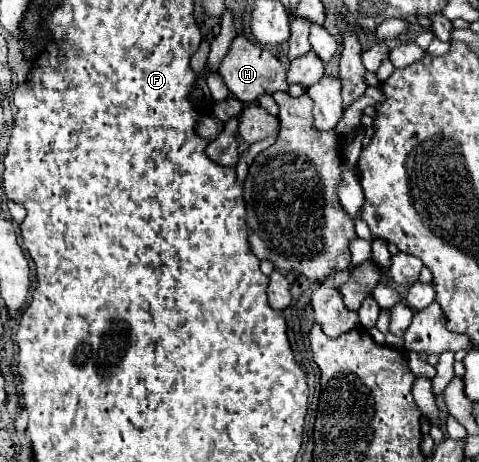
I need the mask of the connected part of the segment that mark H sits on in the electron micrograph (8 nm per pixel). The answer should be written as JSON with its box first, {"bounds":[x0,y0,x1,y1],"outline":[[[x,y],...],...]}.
{"bounds":[219,36,289,102],"outline":[[[237,36],[227,52],[227,56],[223,58],[219,72],[227,84],[227,88],[233,92],[235,98],[239,98],[241,102],[255,102],[261,94],[269,92],[277,92],[277,90],[289,90],[289,82],[287,82],[287,70],[283,68],[283,64],[279,62],[279,58],[261,48],[259,44],[253,44],[251,40],[247,40],[245,36]]]}

